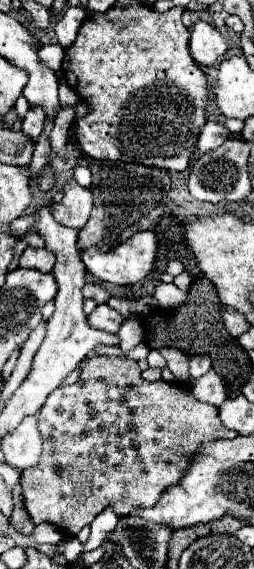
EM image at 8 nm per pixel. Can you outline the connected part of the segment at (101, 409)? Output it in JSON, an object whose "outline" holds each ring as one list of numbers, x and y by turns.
{"outline":[[93,356,85,358,79,370,77,382,59,386,47,396,39,412,39,430,43,436,41,460,31,470,21,472,25,510,35,524,51,522,75,536,105,506,113,504,117,516,129,514,133,506,153,506,167,486,179,482,187,468,187,452,193,452,201,442,237,436,219,422,217,406,199,402,191,396,187,384,143,380,135,360]]}

